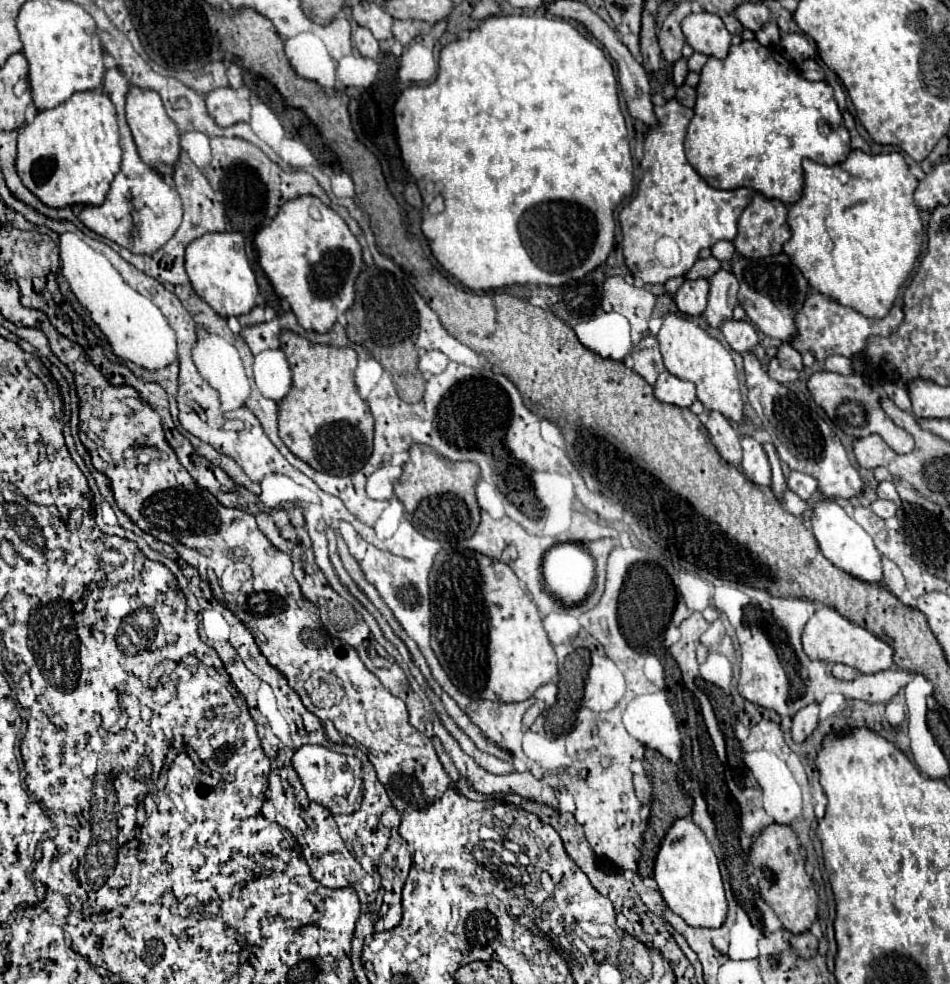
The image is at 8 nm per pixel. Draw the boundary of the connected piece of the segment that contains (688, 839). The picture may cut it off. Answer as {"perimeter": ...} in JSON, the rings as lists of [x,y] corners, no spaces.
{"perimeter":[[[690,817],[674,821],[670,831],[666,833],[660,851],[656,855],[654,879],[658,889],[666,901],[666,905],[680,915],[690,927],[722,927],[728,915],[728,901],[724,895],[724,883],[718,869],[718,859],[702,833]]]}

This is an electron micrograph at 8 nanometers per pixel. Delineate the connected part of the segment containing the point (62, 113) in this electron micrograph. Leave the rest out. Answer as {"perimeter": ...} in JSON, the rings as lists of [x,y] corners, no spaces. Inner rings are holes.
{"perimeter":[[[82,91],[54,109],[36,113],[32,123],[20,127],[16,171],[24,187],[46,207],[102,205],[114,175],[120,171],[120,155],[112,101],[104,93]]]}

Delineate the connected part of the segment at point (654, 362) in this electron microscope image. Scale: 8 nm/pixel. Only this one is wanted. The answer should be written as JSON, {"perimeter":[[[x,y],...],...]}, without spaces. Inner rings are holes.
{"perimeter":[[[646,333],[640,339],[640,343],[634,347],[634,351],[630,355],[630,361],[632,361],[632,369],[646,383],[654,385],[658,373],[662,373],[662,369],[664,369],[664,363],[662,363],[660,351],[658,351],[658,339],[656,339],[656,335]]]}

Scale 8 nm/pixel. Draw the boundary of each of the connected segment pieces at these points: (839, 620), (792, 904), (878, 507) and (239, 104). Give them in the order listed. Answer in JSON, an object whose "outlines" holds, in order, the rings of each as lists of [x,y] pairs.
{"outlines":[[[[820,607],[806,623],[802,633],[802,645],[804,653],[812,661],[824,661],[824,663],[844,663],[848,667],[854,667],[860,673],[878,673],[892,667],[892,647],[872,635],[868,629],[858,627],[838,615],[834,609]]],[[[768,825],[760,831],[756,843],[752,845],[750,863],[754,865],[754,877],[758,879],[760,897],[774,909],[784,929],[788,929],[792,935],[806,933],[818,913],[818,895],[812,889],[812,881],[806,873],[796,833],[788,825]]],[[[876,499],[876,501],[870,505],[870,509],[872,509],[878,517],[882,517],[882,519],[896,517],[896,511],[898,511],[898,507],[896,507],[892,501],[884,501],[884,499]]],[[[230,87],[210,91],[206,95],[206,107],[218,127],[230,127],[234,123],[250,119],[250,101],[238,99],[236,91]]]]}

